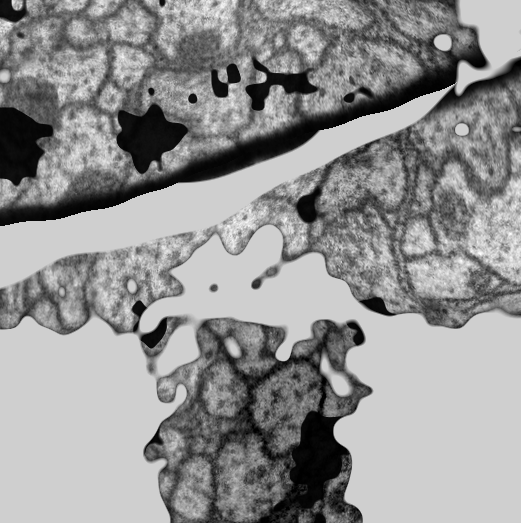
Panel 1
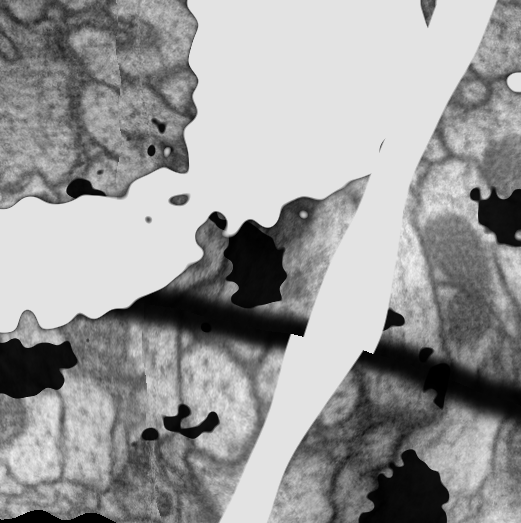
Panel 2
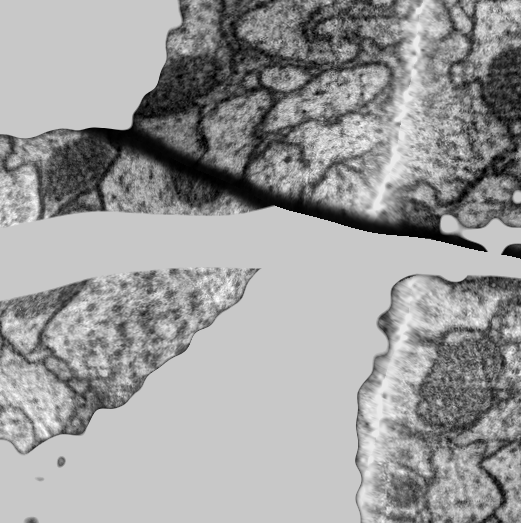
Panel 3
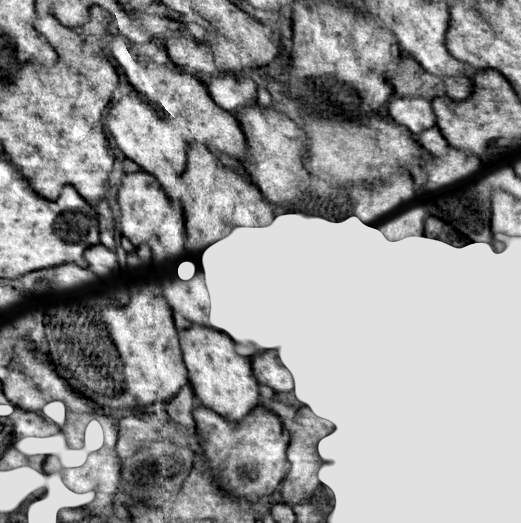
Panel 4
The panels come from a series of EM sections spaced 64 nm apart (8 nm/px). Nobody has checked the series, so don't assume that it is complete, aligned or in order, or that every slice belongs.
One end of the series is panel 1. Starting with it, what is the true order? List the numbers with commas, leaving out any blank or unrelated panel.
1, 2, 4, 3

